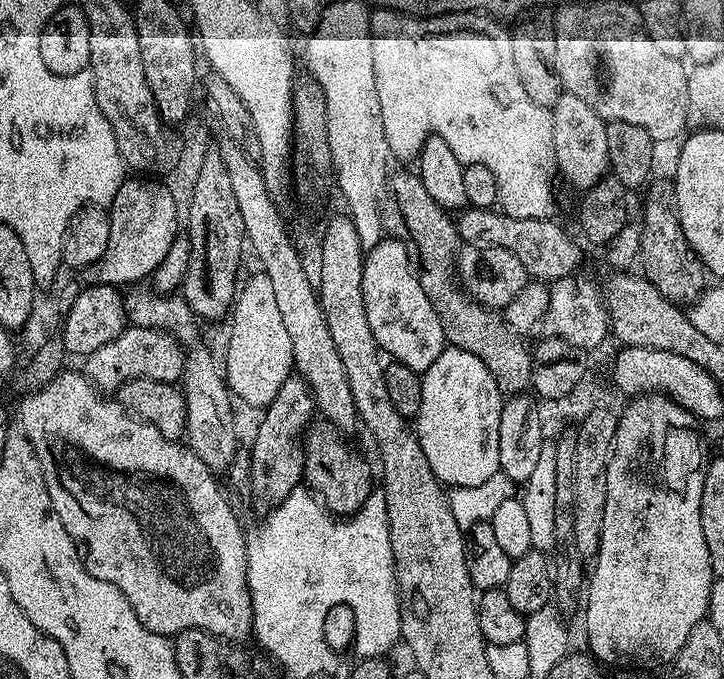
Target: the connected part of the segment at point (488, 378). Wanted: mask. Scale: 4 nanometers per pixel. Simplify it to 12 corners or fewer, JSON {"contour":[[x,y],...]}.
{"contour":[[445,347],[414,431],[441,485],[500,471],[504,401],[486,362]]}

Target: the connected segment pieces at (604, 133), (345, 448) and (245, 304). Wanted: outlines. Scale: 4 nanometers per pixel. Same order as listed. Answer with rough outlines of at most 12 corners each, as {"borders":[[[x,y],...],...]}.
{"borders":[[[569,92],[552,109],[559,173],[580,190],[610,170],[608,126]],[[316,422],[302,440],[303,479],[337,518],[374,488],[339,428]],[[264,270],[234,305],[226,377],[263,410],[294,372],[294,346]]]}

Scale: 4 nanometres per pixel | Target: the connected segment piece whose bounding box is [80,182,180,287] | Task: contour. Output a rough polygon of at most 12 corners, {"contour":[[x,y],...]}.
{"contour":[[158,183],[125,189],[118,229],[83,285],[136,282],[176,240],[178,206]]}

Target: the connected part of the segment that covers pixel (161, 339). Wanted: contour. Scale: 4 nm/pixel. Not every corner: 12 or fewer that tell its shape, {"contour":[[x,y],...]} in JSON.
{"contour":[[125,327],[85,357],[97,388],[181,379],[183,347],[163,329]]}

